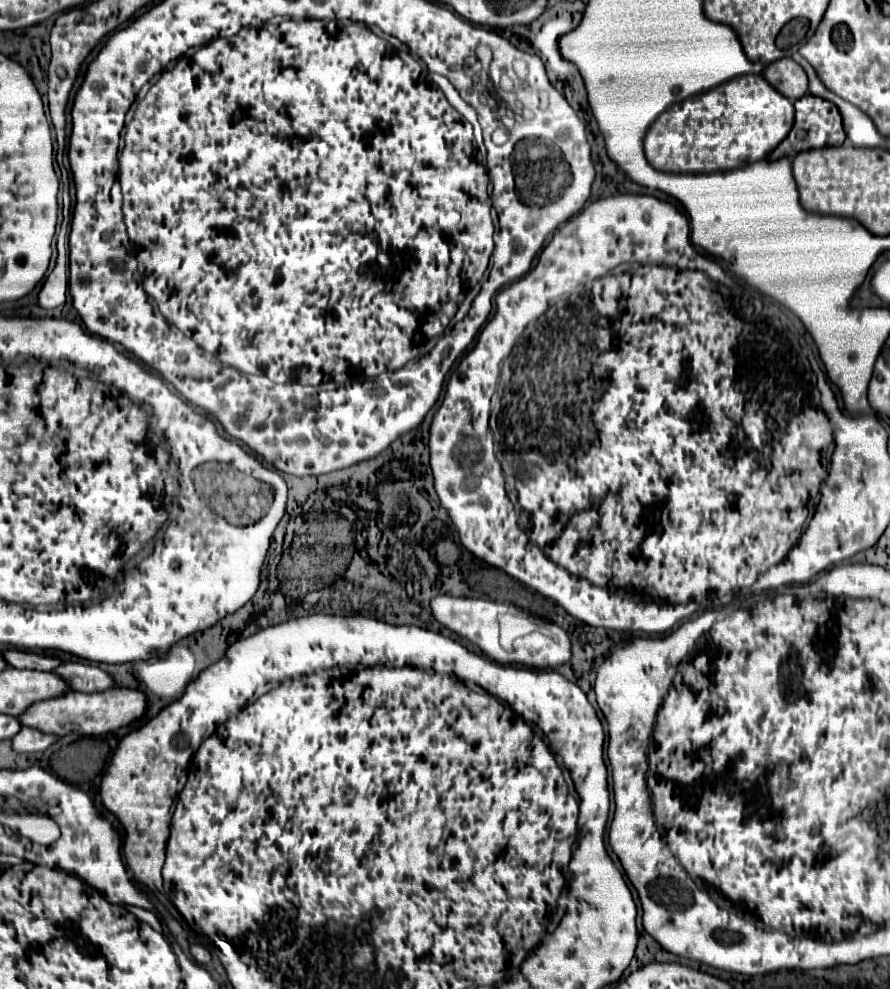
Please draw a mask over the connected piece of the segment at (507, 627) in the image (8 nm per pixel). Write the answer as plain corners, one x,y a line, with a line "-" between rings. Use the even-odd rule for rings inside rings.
453,596
433,598
431,608
435,620
441,626
465,638
467,642
477,646
487,658
499,664
517,664
533,670
555,670
571,660
571,642
567,632
561,626
521,608
489,600
453,598
-
515,613
517,613
516,620
519,621
505,620
505,618
515,618

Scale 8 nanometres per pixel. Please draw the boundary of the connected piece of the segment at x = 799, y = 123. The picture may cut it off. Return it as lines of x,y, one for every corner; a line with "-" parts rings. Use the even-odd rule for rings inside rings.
805,94
803,98
799,98
795,102
795,126
791,128
791,132
787,134
787,138
773,150
769,152
769,160
777,160
777,158
793,158
795,154
803,152
803,150
811,150
811,148
823,148
823,146
841,146
845,142
845,132
843,132
843,124
841,124
841,114
837,110
837,106
833,102
827,102
819,96
813,94

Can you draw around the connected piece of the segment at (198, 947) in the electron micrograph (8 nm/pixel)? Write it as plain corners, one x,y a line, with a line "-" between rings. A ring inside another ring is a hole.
195,944
195,946
191,946
191,956
193,956
195,962
201,964
201,966
211,964
211,952
209,952
203,944

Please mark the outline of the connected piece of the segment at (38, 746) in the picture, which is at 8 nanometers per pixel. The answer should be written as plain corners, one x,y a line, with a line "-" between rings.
25,726
11,742
13,742
15,752
33,754
33,752
45,752
49,746
53,746
55,740
57,740
55,734
43,734
41,730

